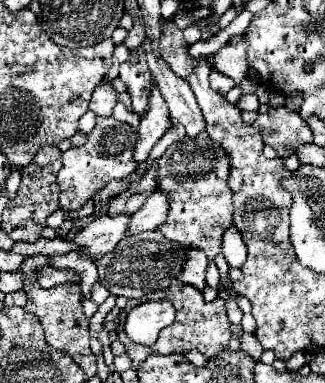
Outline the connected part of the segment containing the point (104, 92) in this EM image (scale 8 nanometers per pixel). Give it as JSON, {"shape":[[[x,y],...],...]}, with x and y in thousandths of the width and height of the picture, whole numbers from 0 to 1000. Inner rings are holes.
{"shape":[[[338,214],[332,219],[308,219],[289,235],[289,245],[283,245],[283,261],[277,261],[271,287],[289,292],[308,308],[332,308],[332,303],[345,303],[345,287],[351,287],[351,277],[363,266],[357,251],[363,251],[363,240],[345,230]]]}

